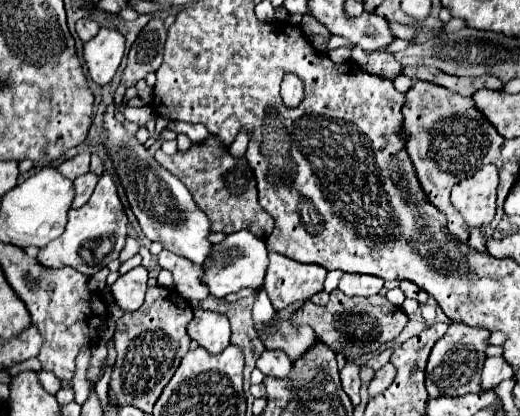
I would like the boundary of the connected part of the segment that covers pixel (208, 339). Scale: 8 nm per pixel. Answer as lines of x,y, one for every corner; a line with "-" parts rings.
193,308
193,320
187,326
187,334
205,350
217,354
229,346
229,320
225,314
205,308

